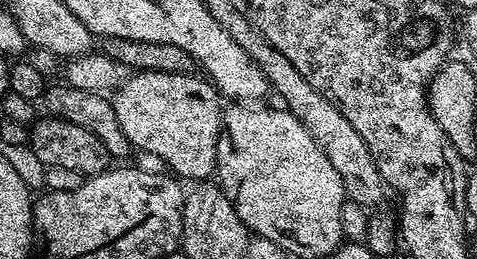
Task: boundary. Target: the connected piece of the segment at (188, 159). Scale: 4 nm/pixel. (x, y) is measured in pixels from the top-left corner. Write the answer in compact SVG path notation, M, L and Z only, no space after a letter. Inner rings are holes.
M134 72L113 93L112 101L120 129L135 149L148 150L148 154L157 154L159 158L164 158L167 169L183 181L202 182L215 175L224 104L221 104L223 101L220 93L209 79L184 72Z

